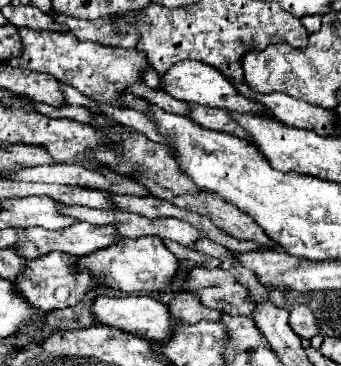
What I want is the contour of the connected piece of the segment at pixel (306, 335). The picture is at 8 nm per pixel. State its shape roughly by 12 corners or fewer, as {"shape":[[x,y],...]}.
{"shape":[[304,305],[290,311],[290,327],[302,339],[320,333],[314,313]]}

